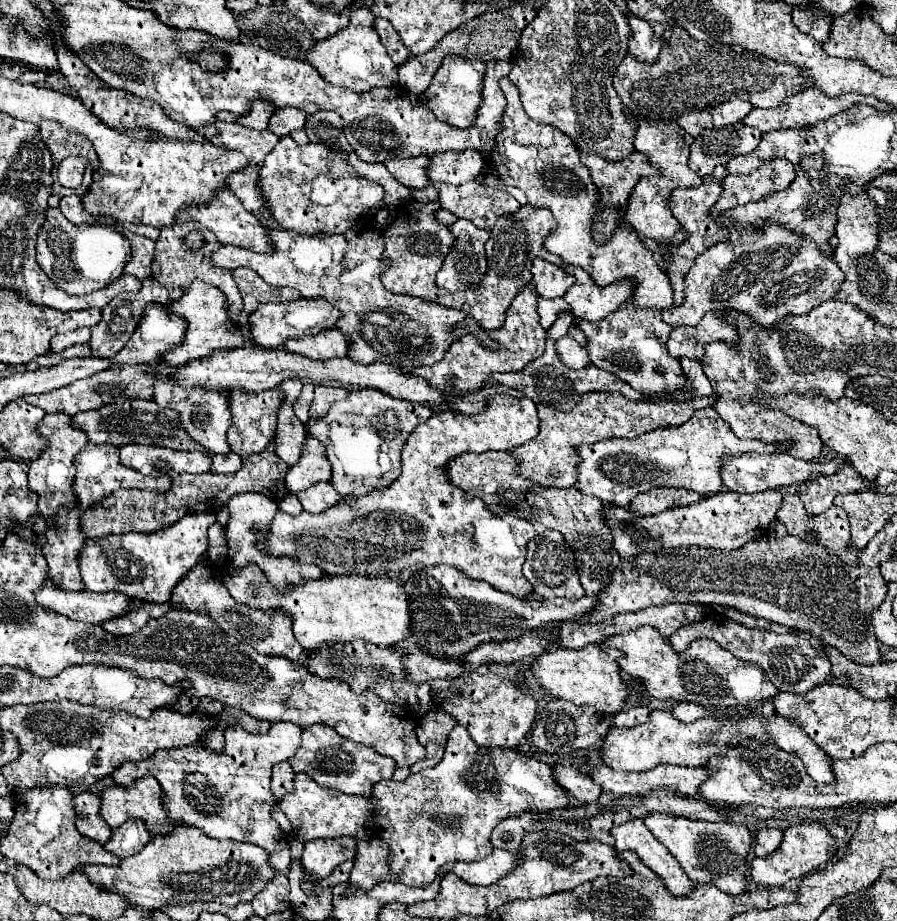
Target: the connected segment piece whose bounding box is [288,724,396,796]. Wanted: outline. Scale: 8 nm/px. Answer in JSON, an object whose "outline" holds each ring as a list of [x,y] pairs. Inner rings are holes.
{"outline":[[[312,724],[310,728],[304,728],[302,744],[288,762],[294,772],[306,772],[324,788],[360,796],[370,796],[372,784],[384,778],[392,778],[396,770],[394,760],[390,760],[388,756],[378,754],[370,746],[362,746],[344,736],[338,736],[338,732],[334,732],[334,728],[326,724]]]}

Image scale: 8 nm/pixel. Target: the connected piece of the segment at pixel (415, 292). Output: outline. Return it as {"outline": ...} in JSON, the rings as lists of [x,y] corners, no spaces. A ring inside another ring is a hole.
{"outline":[[[406,202],[400,208],[400,214],[394,222],[384,230],[385,248],[384,257],[390,259],[390,264],[384,268],[380,280],[390,292],[404,292],[410,296],[418,296],[426,302],[436,302],[438,286],[436,274],[444,262],[446,252],[454,244],[452,232],[434,220],[436,204],[422,204],[422,202]]]}

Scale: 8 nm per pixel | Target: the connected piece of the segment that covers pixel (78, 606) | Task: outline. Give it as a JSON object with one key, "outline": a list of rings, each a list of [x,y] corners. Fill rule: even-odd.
{"outline":[[[40,588],[34,592],[38,606],[64,614],[70,620],[80,620],[88,624],[102,624],[114,616],[120,616],[128,610],[128,596],[118,592],[96,594],[90,590],[68,592],[60,588]]]}

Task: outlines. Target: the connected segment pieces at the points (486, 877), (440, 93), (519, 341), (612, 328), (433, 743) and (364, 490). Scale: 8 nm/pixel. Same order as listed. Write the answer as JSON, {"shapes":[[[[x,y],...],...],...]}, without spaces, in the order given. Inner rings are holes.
{"shapes":[[[[496,848],[486,860],[480,860],[474,864],[446,864],[446,868],[442,868],[440,872],[440,878],[452,870],[456,872],[458,878],[466,880],[468,884],[488,886],[488,884],[494,884],[494,880],[498,880],[506,872],[510,872],[514,864],[516,864],[516,854]]],[[[446,56],[442,66],[436,70],[428,90],[424,92],[424,104],[434,112],[434,116],[454,128],[470,128],[476,120],[476,110],[482,104],[486,62],[470,60],[462,56]]],[[[526,284],[524,290],[520,294],[516,294],[514,302],[506,310],[504,326],[496,328],[496,330],[486,330],[486,336],[490,340],[498,342],[498,350],[490,352],[490,348],[484,348],[476,336],[468,334],[468,336],[462,336],[462,340],[456,340],[448,348],[448,352],[444,354],[444,358],[440,362],[436,362],[432,366],[418,366],[410,374],[424,378],[436,390],[450,390],[450,396],[458,396],[458,394],[470,394],[470,392],[478,390],[480,384],[484,380],[488,380],[490,372],[522,370],[528,362],[542,356],[544,344],[546,344],[544,328],[540,326],[538,314],[536,314],[536,296],[538,296],[536,288],[532,284]]],[[[622,306],[600,322],[578,320],[578,326],[588,336],[588,356],[594,366],[616,374],[638,392],[674,392],[682,388],[682,368],[666,350],[666,340],[672,330],[662,320],[662,314],[652,308]]],[[[432,708],[428,714],[420,718],[416,726],[416,736],[418,736],[418,742],[426,748],[426,758],[416,762],[412,766],[412,772],[420,772],[422,768],[432,768],[434,764],[438,764],[446,746],[446,736],[454,726],[456,726],[456,720],[446,712],[440,712],[440,708]]],[[[358,388],[346,400],[334,404],[334,408],[330,408],[326,418],[310,418],[306,422],[306,436],[316,438],[324,444],[326,458],[332,464],[330,484],[340,494],[340,498],[342,498],[340,502],[344,502],[346,498],[360,498],[374,490],[384,490],[386,486],[390,486],[394,482],[394,478],[400,476],[400,468],[402,468],[400,466],[400,450],[402,450],[406,438],[418,424],[426,422],[430,416],[432,416],[432,410],[418,402],[392,398],[376,388]]]]}

